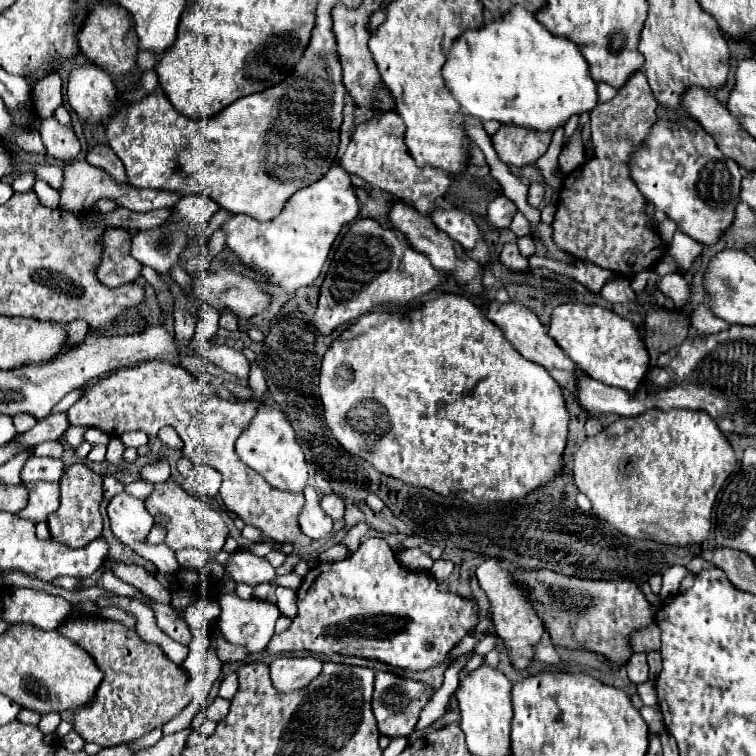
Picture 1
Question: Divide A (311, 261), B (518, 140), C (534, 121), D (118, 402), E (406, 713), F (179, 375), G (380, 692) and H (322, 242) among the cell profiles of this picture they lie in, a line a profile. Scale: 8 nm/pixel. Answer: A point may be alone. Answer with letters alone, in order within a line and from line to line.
A H
B
C
D F
E G

